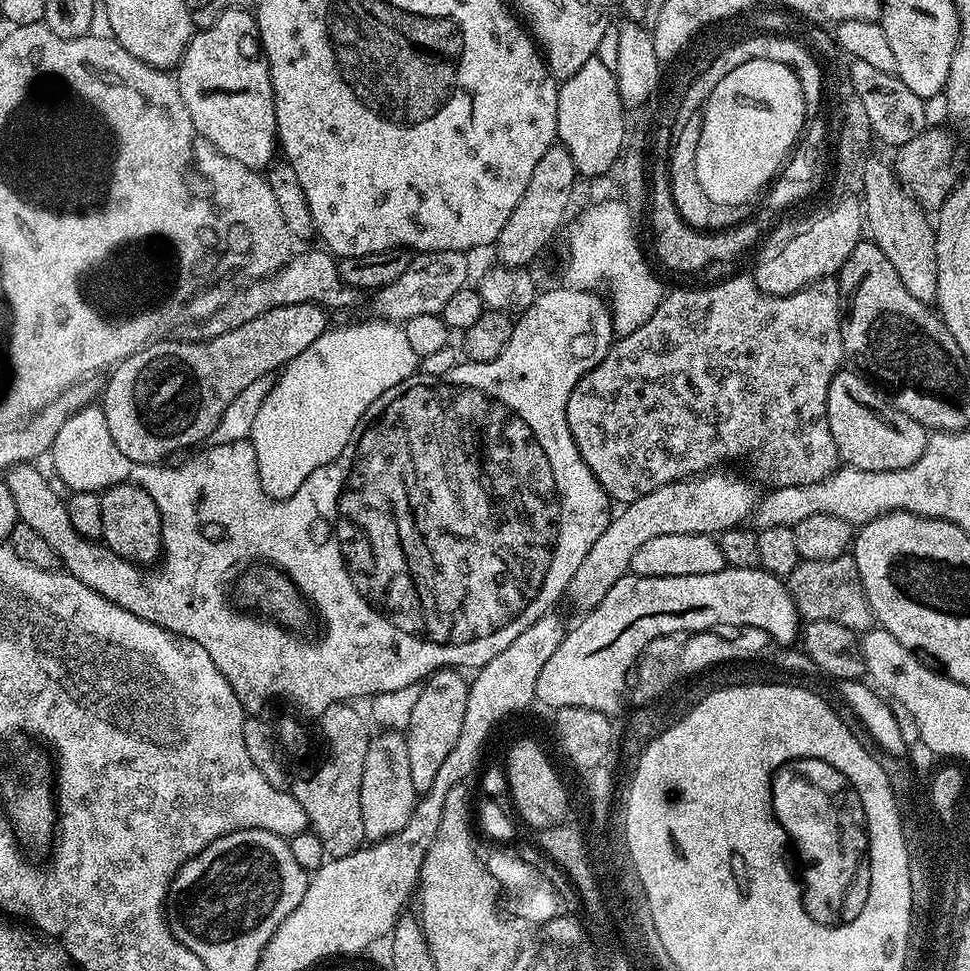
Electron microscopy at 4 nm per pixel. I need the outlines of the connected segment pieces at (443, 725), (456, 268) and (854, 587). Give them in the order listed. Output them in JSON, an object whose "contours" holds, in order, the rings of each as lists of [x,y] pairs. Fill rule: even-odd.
{"contours":[[[[440,669],[425,681],[420,697],[412,711],[405,729],[405,740],[409,751],[410,778],[418,794],[429,790],[434,783],[439,767],[458,742],[463,719],[466,716],[466,698],[468,697],[467,679],[457,669]]],[[[458,251],[421,252],[413,255],[406,274],[394,278],[390,286],[375,293],[379,319],[403,322],[418,314],[441,315],[451,295],[469,283],[470,266],[466,257],[464,252]]],[[[850,554],[826,562],[801,560],[798,567],[787,576],[786,583],[788,593],[792,595],[796,603],[796,610],[805,621],[838,622],[849,628],[853,634],[863,634],[873,627],[872,607],[868,604],[864,593],[856,559]]]]}

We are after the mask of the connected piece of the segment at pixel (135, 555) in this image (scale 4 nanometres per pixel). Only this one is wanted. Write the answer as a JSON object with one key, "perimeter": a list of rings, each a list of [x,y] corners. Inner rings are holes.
{"perimeter":[[[122,483],[115,484],[112,488],[105,488],[100,501],[102,502],[102,540],[103,543],[108,545],[108,548],[115,554],[116,556],[121,556],[122,558],[126,558],[132,564],[138,564],[141,566],[152,566],[157,563],[161,559],[162,556],[162,541],[160,538],[160,511],[158,510],[158,506],[156,505],[156,497],[153,495],[151,491],[147,487],[141,486],[140,484],[130,484],[130,483]]]}

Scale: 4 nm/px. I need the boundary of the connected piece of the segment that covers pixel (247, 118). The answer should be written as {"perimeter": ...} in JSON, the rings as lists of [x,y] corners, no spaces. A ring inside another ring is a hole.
{"perimeter":[[[235,8],[234,10],[226,10],[214,21],[209,28],[199,29],[193,35],[192,40],[188,43],[188,49],[184,51],[184,56],[180,59],[178,71],[175,73],[174,79],[180,85],[180,93],[182,94],[182,102],[186,102],[186,110],[192,119],[192,127],[197,133],[208,143],[213,144],[221,155],[234,158],[234,162],[242,162],[242,166],[253,170],[264,170],[273,163],[274,157],[278,152],[278,137],[276,134],[276,95],[272,89],[272,75],[268,69],[268,62],[264,58],[264,49],[260,46],[260,32],[256,28],[255,15],[247,8]]]}

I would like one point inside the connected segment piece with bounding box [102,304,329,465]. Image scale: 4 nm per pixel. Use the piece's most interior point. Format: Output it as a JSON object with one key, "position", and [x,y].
{"position":[158,401]}

